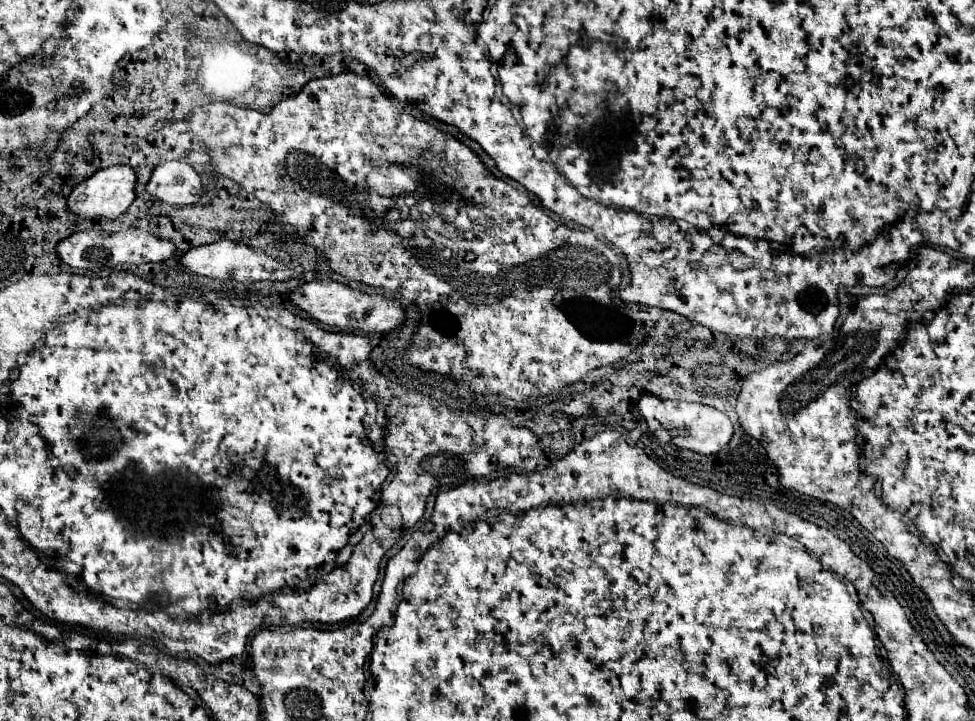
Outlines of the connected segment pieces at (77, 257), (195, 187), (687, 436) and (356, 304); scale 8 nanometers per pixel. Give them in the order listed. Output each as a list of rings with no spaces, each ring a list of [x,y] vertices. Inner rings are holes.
[[[95,228],[75,232],[69,238],[61,240],[57,244],[57,254],[61,262],[65,262],[71,268],[85,268],[85,270],[101,270],[101,268],[115,268],[117,264],[143,264],[143,262],[163,262],[175,252],[175,244],[155,238],[143,230],[123,230],[117,234],[109,232],[95,232]]]
[[[171,160],[161,162],[153,170],[145,190],[165,204],[189,206],[201,198],[203,184],[199,174],[187,162]]]
[[[645,394],[639,398],[637,408],[647,422],[647,428],[655,434],[655,438],[659,438],[661,442],[671,442],[679,448],[705,454],[705,456],[725,448],[733,436],[733,424],[727,418],[727,414],[705,404],[683,402],[683,400],[663,400],[653,394]]]
[[[313,280],[309,284],[305,282],[299,288],[293,288],[287,296],[293,304],[297,304],[301,310],[311,314],[315,320],[329,326],[347,328],[347,330],[387,332],[387,330],[399,328],[405,322],[405,312],[401,304],[397,304],[395,300],[389,300],[383,296],[369,296],[365,292],[353,290],[339,282],[329,282],[329,280]]]

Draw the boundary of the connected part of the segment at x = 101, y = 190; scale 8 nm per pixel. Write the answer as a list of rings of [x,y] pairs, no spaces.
[[[109,166],[97,170],[91,178],[83,180],[71,190],[67,198],[67,208],[79,218],[119,218],[135,200],[135,180],[135,172],[127,166]]]

